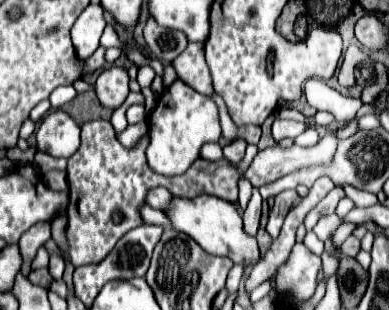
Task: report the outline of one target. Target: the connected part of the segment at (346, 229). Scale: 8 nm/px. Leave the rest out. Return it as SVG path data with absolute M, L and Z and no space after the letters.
M343 222L343 224L335 230L335 234L333 234L333 244L339 248L341 242L353 232L353 228L355 228L355 224L351 224L351 222Z

